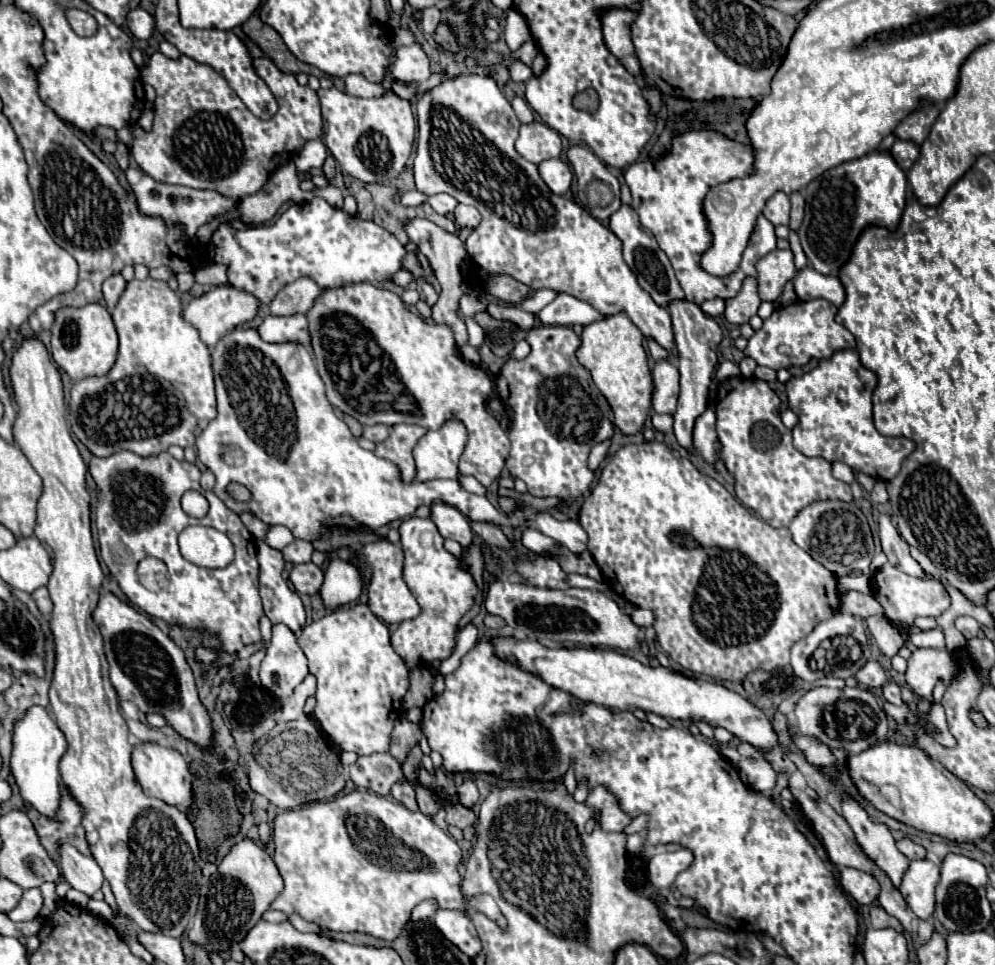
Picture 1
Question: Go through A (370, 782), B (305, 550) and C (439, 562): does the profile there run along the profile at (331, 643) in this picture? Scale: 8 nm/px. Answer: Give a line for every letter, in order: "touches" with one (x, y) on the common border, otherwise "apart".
A: touches (373, 752)
B: apart
C: touches (397, 653)

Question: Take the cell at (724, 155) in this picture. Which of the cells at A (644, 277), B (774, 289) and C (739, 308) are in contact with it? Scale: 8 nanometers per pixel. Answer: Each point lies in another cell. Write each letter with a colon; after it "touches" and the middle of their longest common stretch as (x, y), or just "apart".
A: touches (664, 254)
B: touches (764, 256)
C: touches (740, 287)

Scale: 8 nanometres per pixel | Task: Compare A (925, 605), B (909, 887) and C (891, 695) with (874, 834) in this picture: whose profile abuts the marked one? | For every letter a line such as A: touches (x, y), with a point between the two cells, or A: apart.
A: apart
B: touches (903, 874)
C: apart

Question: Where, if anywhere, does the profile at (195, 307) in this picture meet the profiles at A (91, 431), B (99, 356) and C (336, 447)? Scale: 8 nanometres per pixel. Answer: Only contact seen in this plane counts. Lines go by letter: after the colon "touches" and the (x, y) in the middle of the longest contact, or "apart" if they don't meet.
A: touches (193, 326)
B: apart
C: touches (225, 334)

